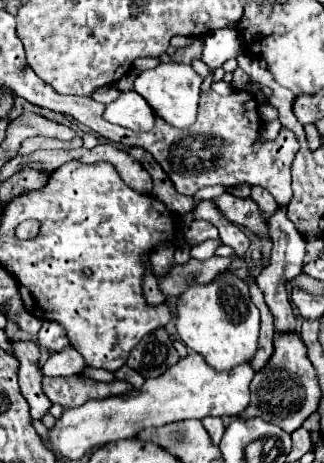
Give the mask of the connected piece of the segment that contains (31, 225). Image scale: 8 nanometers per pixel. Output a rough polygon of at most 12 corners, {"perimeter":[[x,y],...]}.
{"perimeter":[[35,220],[22,222],[16,228],[16,237],[21,240],[38,235],[40,223]]}

